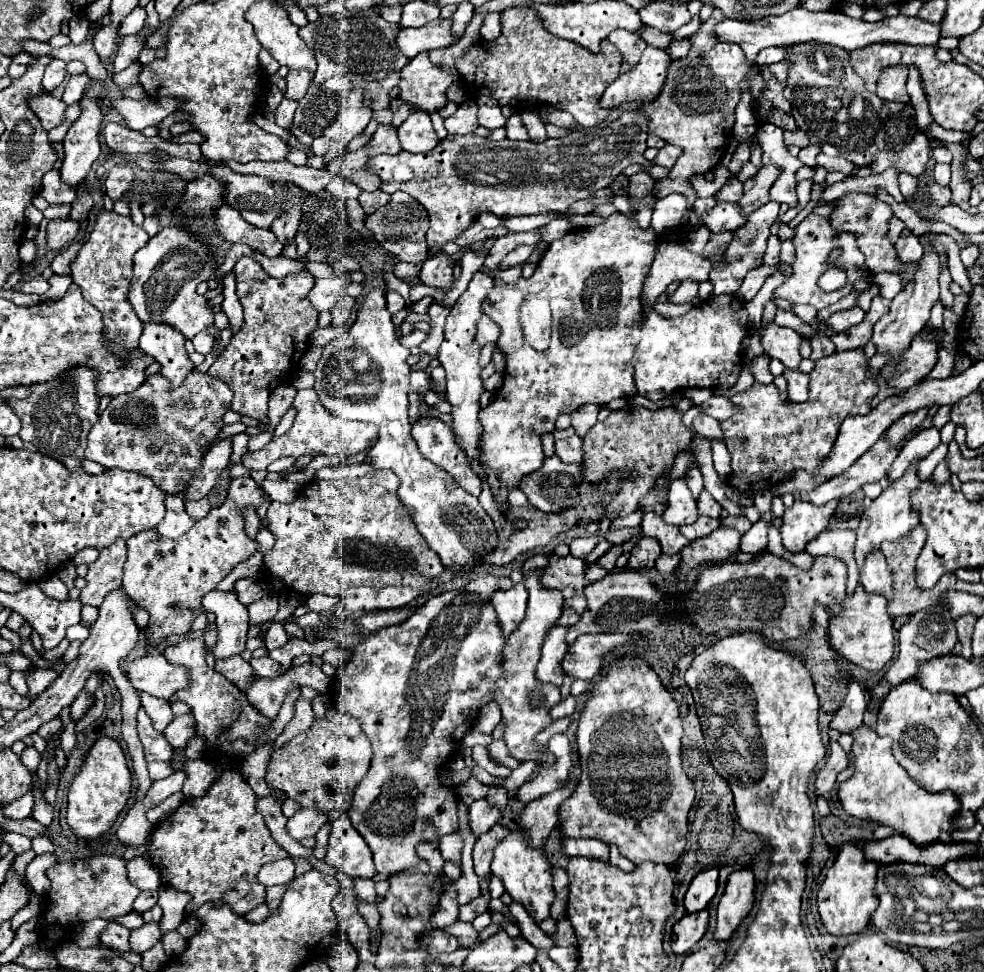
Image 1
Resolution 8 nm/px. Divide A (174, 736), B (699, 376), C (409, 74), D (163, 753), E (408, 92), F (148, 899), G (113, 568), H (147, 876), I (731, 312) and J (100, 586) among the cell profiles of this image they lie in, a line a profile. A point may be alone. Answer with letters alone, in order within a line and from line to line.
A
B I
C E
D
F
G J
H

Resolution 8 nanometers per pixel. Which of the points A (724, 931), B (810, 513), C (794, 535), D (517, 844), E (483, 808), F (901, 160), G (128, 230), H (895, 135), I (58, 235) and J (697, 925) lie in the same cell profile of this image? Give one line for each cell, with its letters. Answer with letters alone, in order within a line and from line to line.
A
B C
D
E
F
G
H
I
J

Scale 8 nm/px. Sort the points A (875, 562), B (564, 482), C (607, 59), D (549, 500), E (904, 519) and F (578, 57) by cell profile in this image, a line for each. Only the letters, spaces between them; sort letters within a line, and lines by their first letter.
A
B D
C F
E

